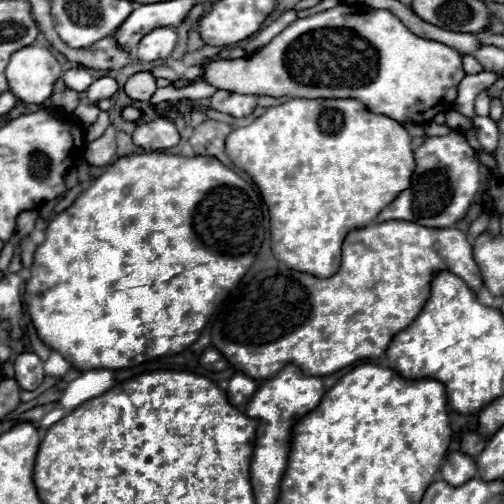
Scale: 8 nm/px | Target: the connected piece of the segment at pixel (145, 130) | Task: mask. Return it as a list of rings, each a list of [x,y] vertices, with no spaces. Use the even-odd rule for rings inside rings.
[[[160,116],[152,122],[136,126],[132,140],[136,146],[144,148],[146,152],[154,152],[154,150],[174,148],[180,142],[180,134],[176,130],[176,124],[170,118]]]

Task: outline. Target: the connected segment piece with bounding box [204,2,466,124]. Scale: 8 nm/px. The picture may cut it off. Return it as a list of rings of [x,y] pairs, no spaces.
[[[360,2],[344,4],[298,18],[286,26],[270,44],[238,60],[212,60],[204,72],[206,82],[218,90],[254,94],[254,96],[290,96],[290,98],[356,98],[374,114],[386,114],[400,124],[422,124],[438,112],[446,112],[456,100],[456,90],[466,76],[462,56],[446,44],[414,36],[392,12],[372,10]]]

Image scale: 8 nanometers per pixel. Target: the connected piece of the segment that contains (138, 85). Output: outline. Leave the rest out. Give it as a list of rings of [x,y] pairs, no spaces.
[[[138,72],[128,78],[124,92],[138,102],[148,102],[156,90],[156,78],[150,72]]]

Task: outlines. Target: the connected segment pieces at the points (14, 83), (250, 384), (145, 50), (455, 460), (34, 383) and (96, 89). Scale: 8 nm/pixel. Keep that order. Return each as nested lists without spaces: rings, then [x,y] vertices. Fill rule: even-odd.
[[[32,44],[12,54],[6,68],[10,92],[26,102],[42,106],[54,90],[54,82],[62,76],[58,60],[46,46]]]
[[[238,372],[228,382],[228,400],[232,402],[232,406],[242,406],[248,402],[254,390],[256,390],[256,380]]]
[[[170,26],[156,28],[140,40],[136,58],[140,62],[166,60],[168,56],[172,56],[172,52],[176,48],[176,42],[178,42],[178,34],[176,34],[174,28],[170,28]]]
[[[452,452],[446,456],[438,476],[444,478],[444,482],[448,482],[450,486],[462,486],[476,476],[476,464],[470,456],[462,452]]]
[[[24,352],[14,362],[16,382],[22,390],[36,390],[44,380],[44,362],[34,352]]]
[[[100,78],[96,80],[88,92],[86,92],[86,100],[90,106],[96,106],[100,100],[106,100],[106,98],[112,98],[112,94],[118,90],[118,84],[114,78]]]

